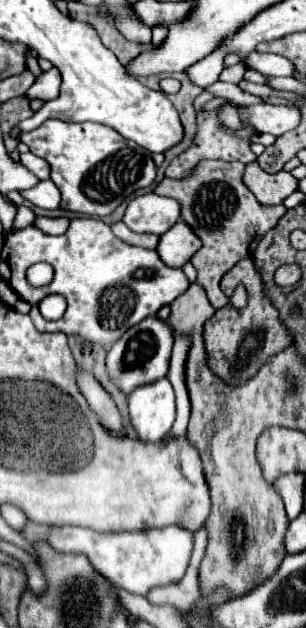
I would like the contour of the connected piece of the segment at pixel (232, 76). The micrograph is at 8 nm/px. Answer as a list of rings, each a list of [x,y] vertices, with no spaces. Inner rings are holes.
[[[241,63],[224,68],[219,81],[238,84],[241,81]]]

